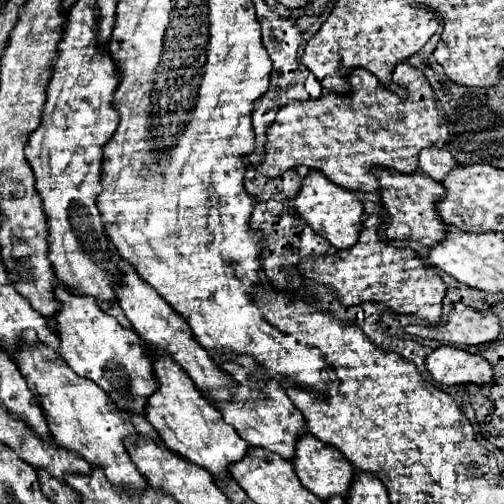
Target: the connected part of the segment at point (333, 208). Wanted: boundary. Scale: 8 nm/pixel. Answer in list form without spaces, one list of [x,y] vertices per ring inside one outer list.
[[[309,170],[295,198],[285,198],[283,194],[277,194],[267,202],[267,210],[273,216],[281,216],[285,210],[293,210],[301,220],[305,220],[319,236],[323,236],[337,250],[351,248],[357,242],[363,222],[363,202],[359,200],[359,196],[333,184],[319,170]]]

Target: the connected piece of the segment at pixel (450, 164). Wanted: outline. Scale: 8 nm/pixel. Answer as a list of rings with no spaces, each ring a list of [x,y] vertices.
[[[423,148],[419,150],[419,170],[433,180],[441,182],[443,176],[457,166],[455,158],[445,148]]]

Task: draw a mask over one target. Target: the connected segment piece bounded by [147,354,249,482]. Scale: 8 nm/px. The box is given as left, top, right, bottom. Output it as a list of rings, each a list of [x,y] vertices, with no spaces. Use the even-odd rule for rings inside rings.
[[[167,354],[155,356],[153,374],[159,380],[159,388],[147,400],[147,420],[159,432],[165,446],[181,458],[205,468],[215,482],[231,480],[229,466],[247,456],[247,442],[237,436],[235,428],[223,420],[221,412],[193,386],[187,372]]]

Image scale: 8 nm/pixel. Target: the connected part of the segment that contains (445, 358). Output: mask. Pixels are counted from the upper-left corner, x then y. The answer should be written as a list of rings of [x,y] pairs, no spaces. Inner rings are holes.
[[[441,346],[425,358],[425,368],[439,384],[487,384],[493,380],[491,364],[467,350]]]

